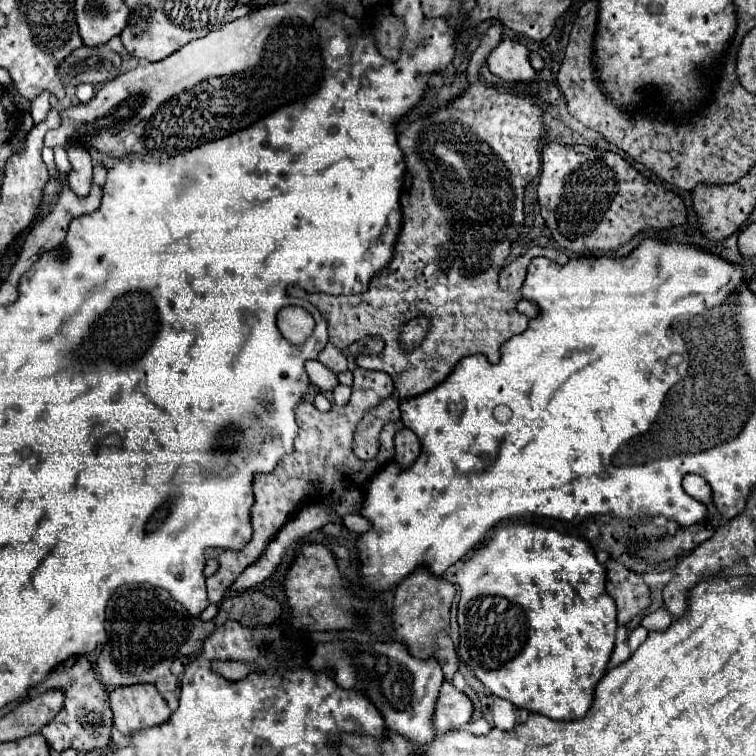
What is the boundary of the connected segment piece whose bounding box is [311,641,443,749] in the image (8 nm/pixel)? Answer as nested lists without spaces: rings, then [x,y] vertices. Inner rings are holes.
[[[333,641],[315,647],[315,653],[311,655],[311,665],[315,669],[335,667],[337,685],[343,689],[355,689],[365,693],[385,717],[387,727],[407,737],[415,747],[421,749],[435,739],[433,711],[439,699],[439,687],[443,683],[443,671],[435,657],[417,659],[399,641],[375,645]]]

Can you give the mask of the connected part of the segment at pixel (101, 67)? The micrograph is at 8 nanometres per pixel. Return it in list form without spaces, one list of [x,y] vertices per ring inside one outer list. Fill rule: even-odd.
[[[79,47],[63,63],[59,63],[59,79],[65,87],[77,87],[81,83],[105,83],[119,75],[121,55],[107,47]]]

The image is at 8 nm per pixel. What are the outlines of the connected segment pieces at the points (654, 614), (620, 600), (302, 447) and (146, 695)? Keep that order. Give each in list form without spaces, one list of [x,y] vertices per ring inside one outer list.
[[[659,607],[647,615],[643,615],[641,625],[649,631],[659,631],[659,629],[667,629],[671,625],[671,613],[667,611],[667,607]]]
[[[609,559],[607,567],[607,593],[615,599],[619,623],[627,623],[649,605],[649,587],[641,573],[629,571],[619,559]]]
[[[357,367],[353,371],[355,383],[353,383],[353,395],[351,401],[345,407],[333,405],[329,413],[321,413],[313,403],[303,401],[295,413],[299,423],[299,435],[295,437],[295,453],[287,455],[279,461],[277,469],[267,475],[257,475],[253,481],[255,487],[255,505],[251,509],[251,523],[253,523],[253,539],[241,549],[241,551],[223,551],[219,555],[219,569],[215,575],[207,577],[207,593],[209,603],[219,605],[227,593],[227,589],[235,583],[235,579],[243,573],[245,567],[253,565],[267,549],[271,539],[281,531],[281,527],[293,519],[303,507],[311,503],[321,503],[329,507],[331,513],[335,513],[339,519],[343,519],[349,513],[359,513],[363,505],[363,495],[359,495],[357,487],[367,485],[377,475],[377,471],[393,459],[393,435],[403,427],[401,423],[387,423],[381,431],[381,445],[379,453],[371,461],[361,461],[357,455],[353,455],[353,437],[355,427],[363,415],[377,407],[381,399],[391,397],[393,379],[387,373],[381,371],[367,371]]]
[[[127,685],[113,689],[109,693],[109,705],[113,711],[113,725],[125,735],[159,725],[171,715],[165,699],[153,685]]]

